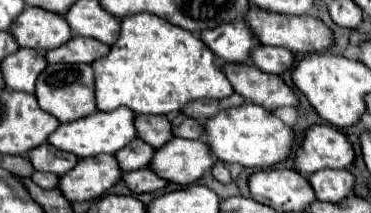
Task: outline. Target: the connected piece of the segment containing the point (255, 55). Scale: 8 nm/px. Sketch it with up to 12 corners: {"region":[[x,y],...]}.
{"region":[[257,46],[249,62],[267,74],[293,66],[287,48]]}

